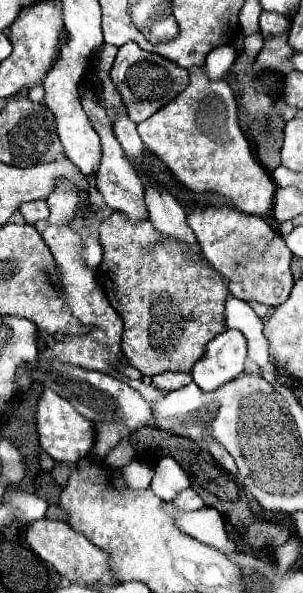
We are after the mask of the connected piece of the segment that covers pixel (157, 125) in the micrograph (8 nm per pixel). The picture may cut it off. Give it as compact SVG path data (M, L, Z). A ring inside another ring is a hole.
M192 68L188 88L170 104L138 124L144 146L156 154L192 192L216 192L232 200L232 206L268 218L276 184L252 156L250 144L238 124L238 104L226 80L208 80L202 68Z

